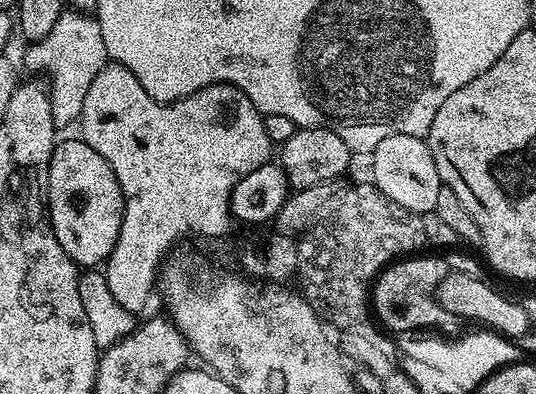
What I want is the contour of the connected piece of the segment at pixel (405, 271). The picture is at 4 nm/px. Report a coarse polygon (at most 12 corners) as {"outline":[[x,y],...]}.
{"outline":[[405,256],[376,275],[375,317],[388,330],[461,333],[436,289],[444,258]]}

